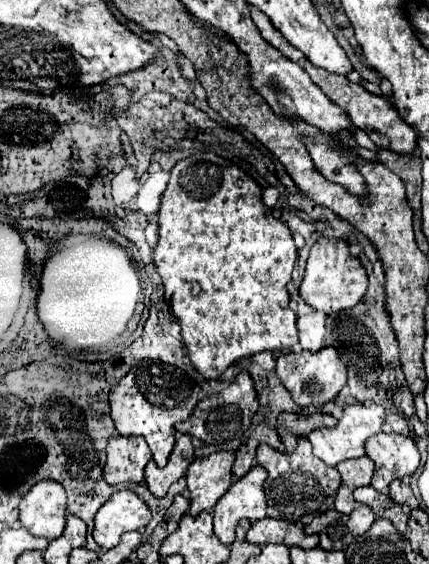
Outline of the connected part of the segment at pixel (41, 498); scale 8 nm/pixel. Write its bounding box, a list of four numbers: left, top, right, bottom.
[21,479,67,541]

